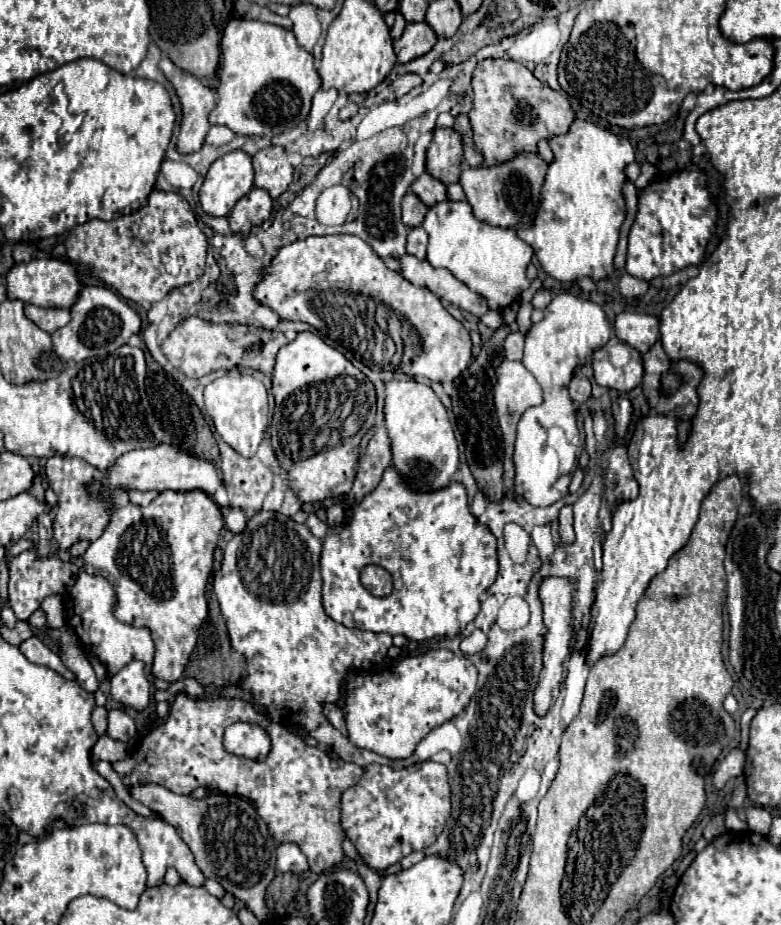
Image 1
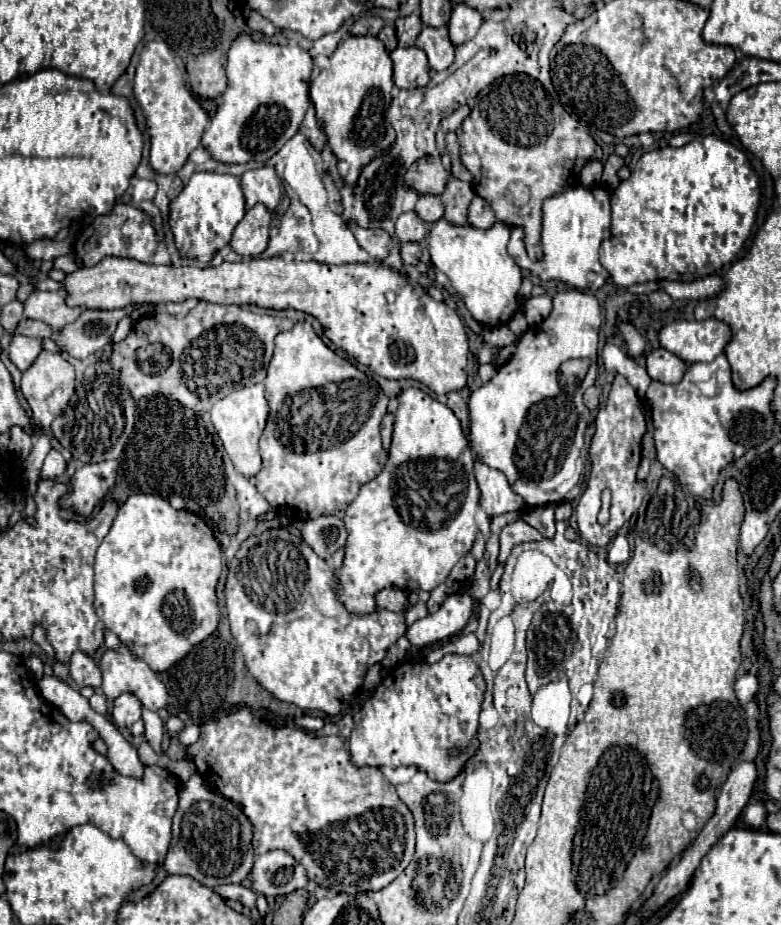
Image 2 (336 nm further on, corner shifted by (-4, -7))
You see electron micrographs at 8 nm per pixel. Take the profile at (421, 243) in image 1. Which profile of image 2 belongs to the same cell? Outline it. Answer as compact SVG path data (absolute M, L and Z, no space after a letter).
M402 242L400 244L400 256L402 256L404 264L416 266L422 258L422 248L420 248L418 242Z

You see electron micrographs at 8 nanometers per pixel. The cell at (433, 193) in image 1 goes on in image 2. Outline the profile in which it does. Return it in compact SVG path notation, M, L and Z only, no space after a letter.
M420 196L414 210L428 224L432 224L432 222L436 222L436 220L440 220L444 216L444 206L442 206L440 196Z

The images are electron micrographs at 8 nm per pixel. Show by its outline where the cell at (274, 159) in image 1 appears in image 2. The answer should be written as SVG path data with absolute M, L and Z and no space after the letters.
M262 166L256 170L248 170L240 178L246 208L262 202L268 210L274 210L282 196L282 180L278 178L274 166Z

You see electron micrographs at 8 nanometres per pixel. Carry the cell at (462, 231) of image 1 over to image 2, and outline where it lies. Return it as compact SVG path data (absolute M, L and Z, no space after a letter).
M442 218L428 230L428 252L432 264L448 276L474 320L484 326L504 326L520 310L518 290L522 274L506 250L508 238L510 228L504 222L480 230L474 226L454 226Z

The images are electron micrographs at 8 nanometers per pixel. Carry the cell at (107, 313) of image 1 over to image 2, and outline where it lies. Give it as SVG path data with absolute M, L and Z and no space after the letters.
M120 308L120 310L82 310L80 318L60 330L54 330L50 328L48 324L44 322L36 322L36 320L22 320L18 324L18 330L16 334L24 334L24 336L34 336L34 338L50 338L56 342L56 346L60 348L60 352L66 352L70 354L72 358L78 358L78 360L84 360L92 354L100 354L104 350L106 344L110 344L114 332L116 332L116 326L122 318L126 318L130 312L130 308Z

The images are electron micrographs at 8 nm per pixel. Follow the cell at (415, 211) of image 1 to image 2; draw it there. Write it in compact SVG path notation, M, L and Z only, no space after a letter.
M404 212L396 220L396 236L400 242L420 242L426 236L426 224L416 212Z

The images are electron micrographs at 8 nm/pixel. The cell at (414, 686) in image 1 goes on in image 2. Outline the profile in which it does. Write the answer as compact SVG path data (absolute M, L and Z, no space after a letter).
M448 654L436 664L428 662L404 662L396 666L368 698L360 712L354 714L354 730L348 740L352 762L356 766L418 766L432 780L452 780L466 760L476 752L478 740L478 714L484 696L484 678L470 656Z

